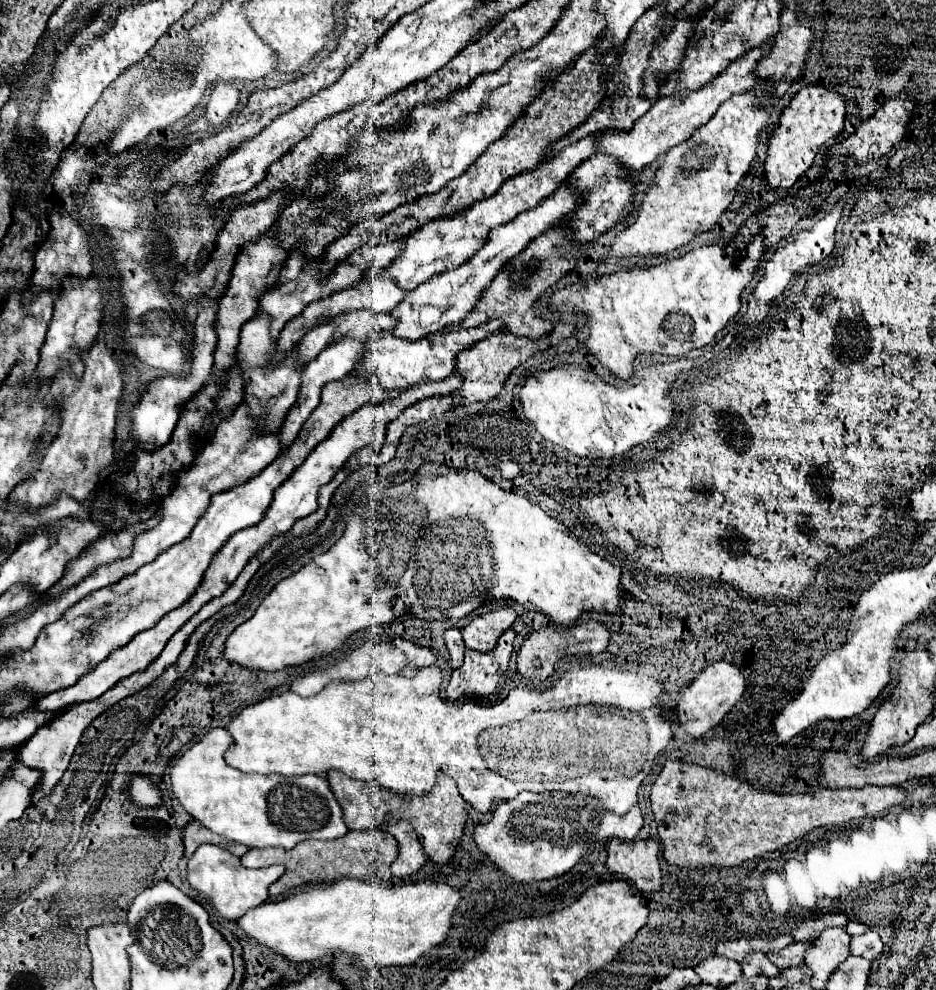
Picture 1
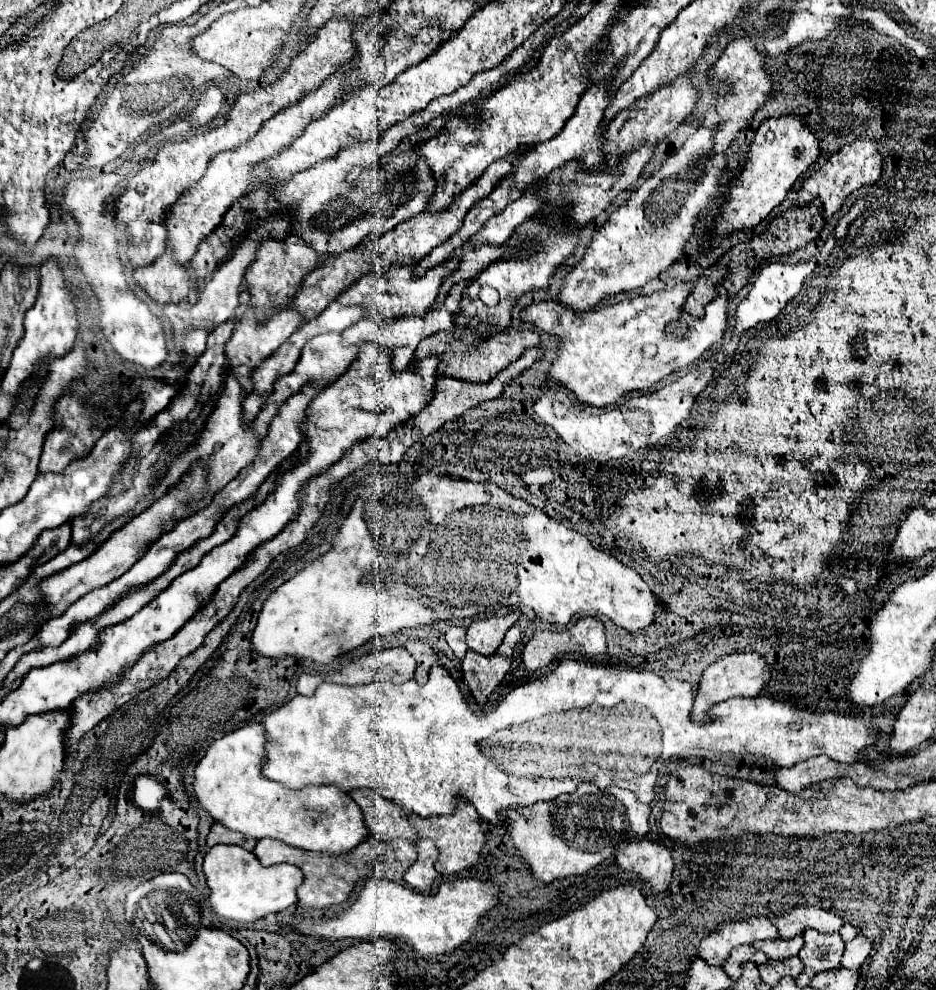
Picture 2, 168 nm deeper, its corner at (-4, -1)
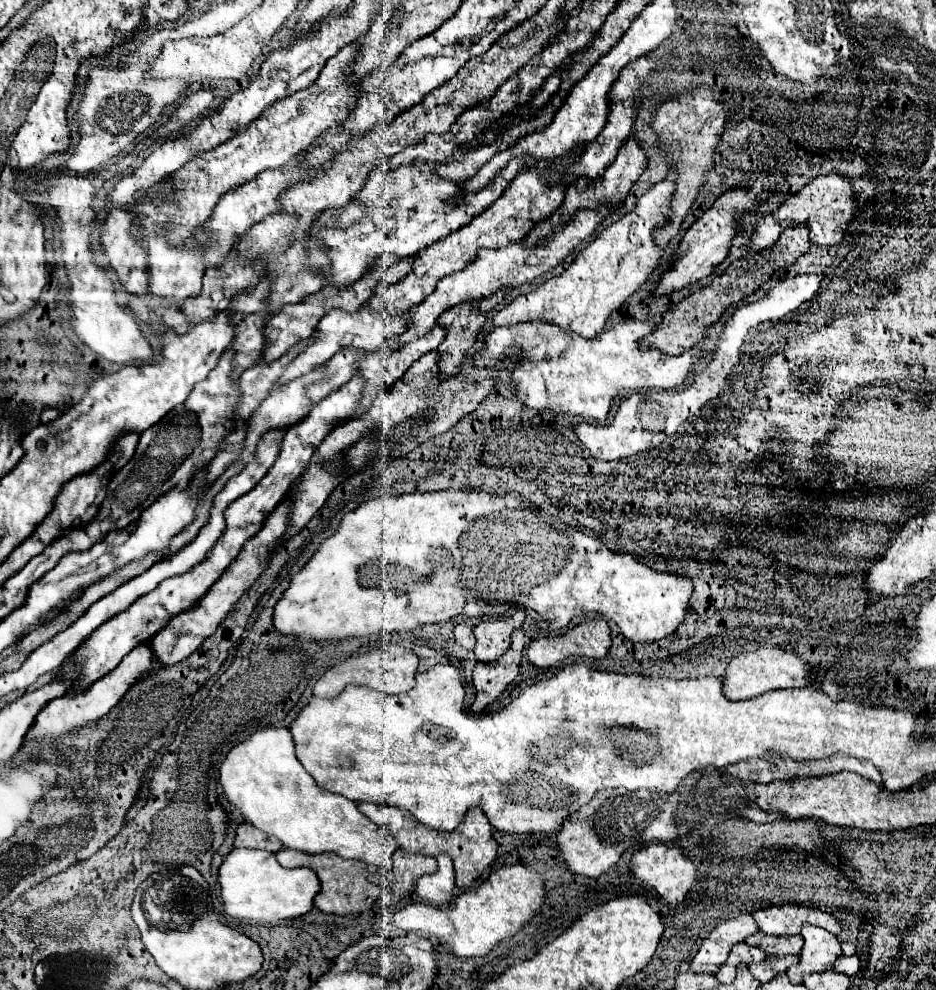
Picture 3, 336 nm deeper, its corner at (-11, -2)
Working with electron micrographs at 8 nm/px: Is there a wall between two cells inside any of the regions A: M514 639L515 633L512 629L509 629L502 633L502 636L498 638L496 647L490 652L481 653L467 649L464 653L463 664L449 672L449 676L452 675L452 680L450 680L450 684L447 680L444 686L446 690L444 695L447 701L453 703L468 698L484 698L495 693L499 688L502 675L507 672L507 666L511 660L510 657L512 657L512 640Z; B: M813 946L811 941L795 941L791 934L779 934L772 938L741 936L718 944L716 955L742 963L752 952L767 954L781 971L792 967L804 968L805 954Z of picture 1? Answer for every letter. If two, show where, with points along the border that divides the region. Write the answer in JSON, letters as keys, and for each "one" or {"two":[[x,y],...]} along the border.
{"A":"one","B":{"two":[[795,941],[782,949],[770,951],[767,954]]}}

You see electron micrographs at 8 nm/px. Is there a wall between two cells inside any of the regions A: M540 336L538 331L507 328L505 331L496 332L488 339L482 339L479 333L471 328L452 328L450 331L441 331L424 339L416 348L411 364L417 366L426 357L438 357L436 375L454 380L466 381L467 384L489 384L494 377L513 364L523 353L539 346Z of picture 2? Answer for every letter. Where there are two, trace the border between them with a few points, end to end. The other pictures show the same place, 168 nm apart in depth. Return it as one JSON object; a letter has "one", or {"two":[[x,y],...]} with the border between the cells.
{"A":"one"}

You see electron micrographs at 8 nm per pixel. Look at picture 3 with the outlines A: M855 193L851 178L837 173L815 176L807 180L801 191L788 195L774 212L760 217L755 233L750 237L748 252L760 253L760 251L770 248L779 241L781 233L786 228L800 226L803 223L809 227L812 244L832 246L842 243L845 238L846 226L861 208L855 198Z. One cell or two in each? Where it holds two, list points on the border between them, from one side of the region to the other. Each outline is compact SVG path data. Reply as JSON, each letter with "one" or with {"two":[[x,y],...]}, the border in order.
{"A":"one"}

